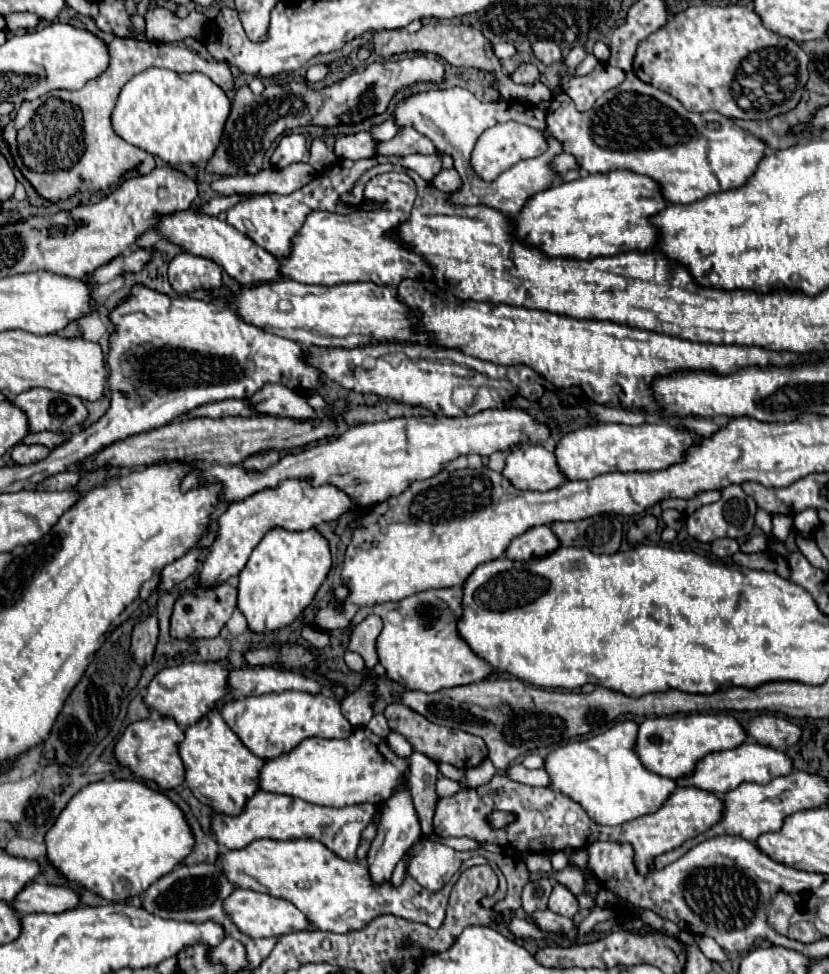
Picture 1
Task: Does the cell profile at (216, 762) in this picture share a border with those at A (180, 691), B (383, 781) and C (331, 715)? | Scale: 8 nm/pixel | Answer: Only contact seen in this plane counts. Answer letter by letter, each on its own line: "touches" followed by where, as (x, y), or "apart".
A: touches (202, 717)
B: touches (258, 774)
C: touches (237, 736)

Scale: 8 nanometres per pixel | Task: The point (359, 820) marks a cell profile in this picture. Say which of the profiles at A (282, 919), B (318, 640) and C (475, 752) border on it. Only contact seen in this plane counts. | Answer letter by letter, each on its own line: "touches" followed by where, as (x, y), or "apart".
A: apart
B: apart
C: apart

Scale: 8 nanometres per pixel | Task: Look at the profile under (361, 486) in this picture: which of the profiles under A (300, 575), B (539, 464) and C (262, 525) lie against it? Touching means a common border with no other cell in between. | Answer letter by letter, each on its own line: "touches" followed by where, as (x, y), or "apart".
A: apart
B: touches (525, 445)
C: touches (311, 483)

